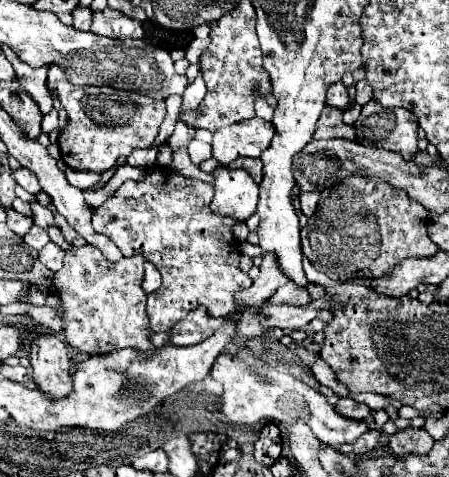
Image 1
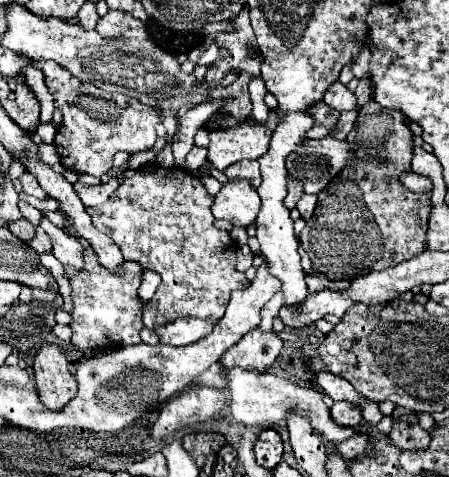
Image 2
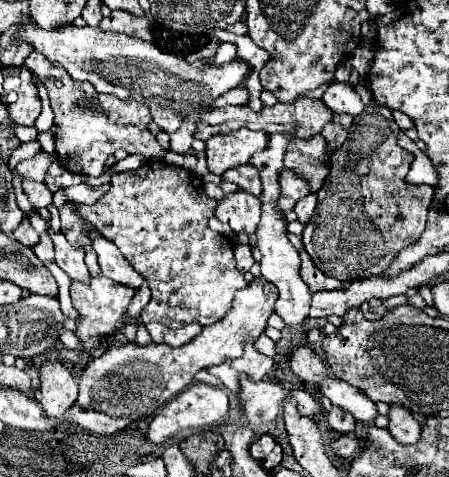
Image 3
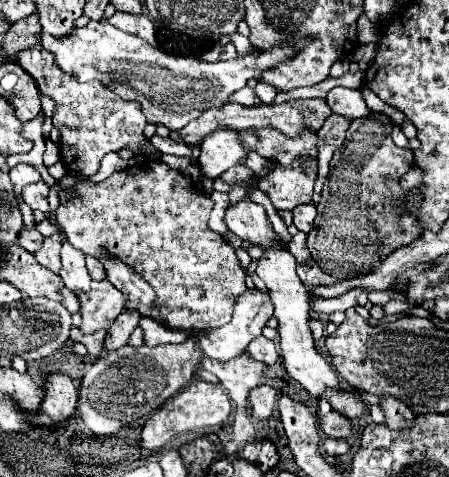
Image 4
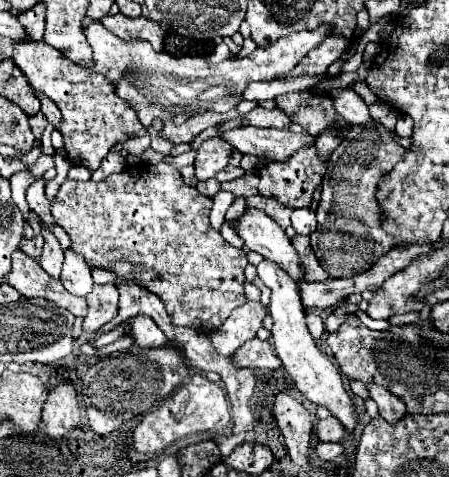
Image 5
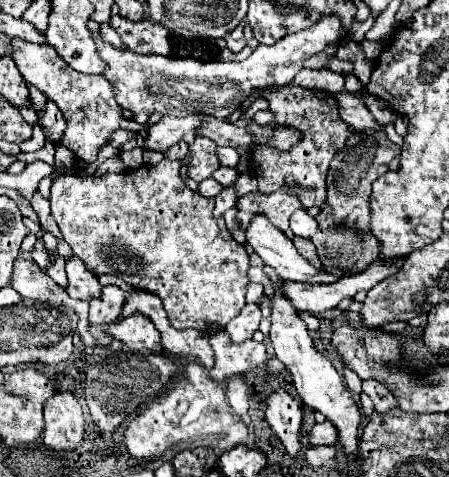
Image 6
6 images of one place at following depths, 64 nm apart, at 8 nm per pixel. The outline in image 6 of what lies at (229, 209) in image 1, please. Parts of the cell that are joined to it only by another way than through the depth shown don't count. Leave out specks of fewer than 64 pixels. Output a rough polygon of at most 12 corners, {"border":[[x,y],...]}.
{"border":[[254,216],[246,242],[284,280],[322,284],[314,270],[268,218]]}

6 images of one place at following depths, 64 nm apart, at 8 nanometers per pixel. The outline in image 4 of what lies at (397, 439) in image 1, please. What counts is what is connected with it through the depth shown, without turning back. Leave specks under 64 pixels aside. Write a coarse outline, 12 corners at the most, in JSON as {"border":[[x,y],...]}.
{"border":[[382,398],[390,430],[410,430],[414,412],[400,400]]}

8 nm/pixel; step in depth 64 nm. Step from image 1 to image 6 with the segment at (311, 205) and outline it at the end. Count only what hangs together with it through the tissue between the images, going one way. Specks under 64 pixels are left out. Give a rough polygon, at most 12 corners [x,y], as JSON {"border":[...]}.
{"border":[[304,208],[290,216],[296,236],[312,238],[318,230],[316,218]]}

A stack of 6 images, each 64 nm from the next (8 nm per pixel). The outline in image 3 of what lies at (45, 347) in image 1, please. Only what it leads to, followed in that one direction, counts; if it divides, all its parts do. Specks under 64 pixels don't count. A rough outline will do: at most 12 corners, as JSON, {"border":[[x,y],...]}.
{"border":[[58,358],[40,364],[40,404],[62,416],[78,394]]}

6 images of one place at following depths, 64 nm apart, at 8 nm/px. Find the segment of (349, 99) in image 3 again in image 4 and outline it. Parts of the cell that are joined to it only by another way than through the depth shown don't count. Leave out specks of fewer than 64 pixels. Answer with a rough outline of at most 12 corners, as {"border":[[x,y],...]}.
{"border":[[336,86],[326,102],[348,120],[370,114],[360,90]]}

